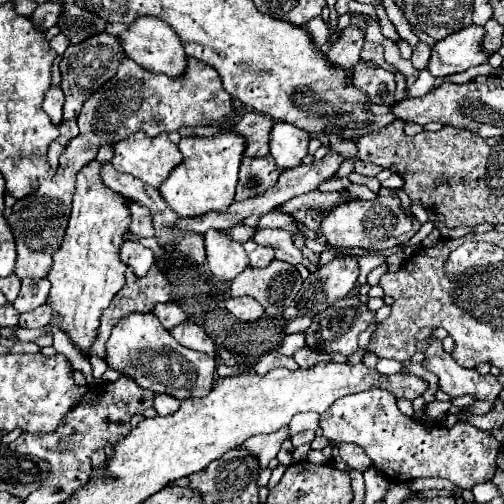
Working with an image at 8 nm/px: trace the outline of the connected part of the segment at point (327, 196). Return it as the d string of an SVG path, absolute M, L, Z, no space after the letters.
M314 190L314 192L306 192L304 196L296 196L296 198L288 200L284 206L274 208L274 210L276 212L286 212L286 214L294 214L298 210L320 210L320 212L326 212L332 206L340 204L340 202L344 202L340 192L320 192L320 190Z

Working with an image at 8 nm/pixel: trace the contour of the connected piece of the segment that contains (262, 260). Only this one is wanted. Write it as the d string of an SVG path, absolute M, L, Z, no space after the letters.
M248 240L246 244L244 244L244 250L246 250L246 254L248 254L248 258L250 258L250 266L252 268L264 268L264 266L268 266L270 262L272 262L272 258L274 258L274 250L272 248L264 248L264 246L260 246L260 244L256 244L254 240Z

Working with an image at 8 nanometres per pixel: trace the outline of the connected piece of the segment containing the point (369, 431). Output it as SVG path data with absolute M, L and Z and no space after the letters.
M382 388L336 400L336 404L332 404L332 408L320 416L320 428L330 444L358 444L372 460L372 466L384 472L390 480L410 482L420 476L438 476L448 478L466 490L470 490L474 484L492 480L496 472L496 456L502 448L502 444L492 434L464 420L452 428L424 426L414 418L404 416L398 410L392 392Z

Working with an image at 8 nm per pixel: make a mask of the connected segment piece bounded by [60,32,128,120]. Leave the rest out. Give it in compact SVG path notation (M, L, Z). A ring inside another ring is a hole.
M96 34L80 44L70 44L66 48L66 52L62 54L62 62L60 62L60 72L62 72L62 90L66 96L64 102L64 114L62 120L74 120L80 114L80 108L84 104L84 100L88 96L92 96L92 92L96 92L96 88L100 88L100 84L106 84L114 74L118 64L122 64L126 60L126 52L122 50L122 38L114 36L114 34Z

